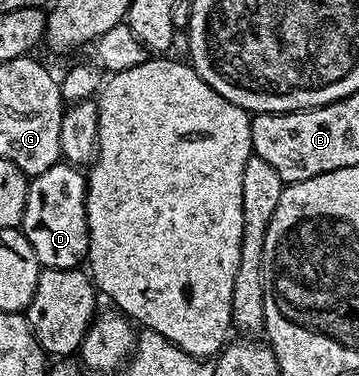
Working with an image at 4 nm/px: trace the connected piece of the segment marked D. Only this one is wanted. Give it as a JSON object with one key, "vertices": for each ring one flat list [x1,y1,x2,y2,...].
{"vertices":[[60,161,45,169,45,173,34,176,27,184,21,230,29,245,33,245,33,253,37,253,43,267,78,268,87,258,89,245,84,172,66,161]]}

